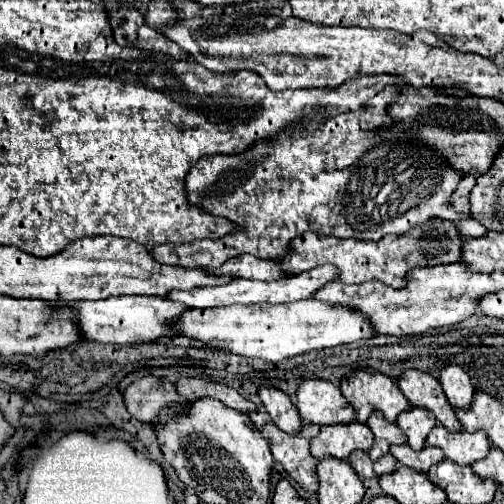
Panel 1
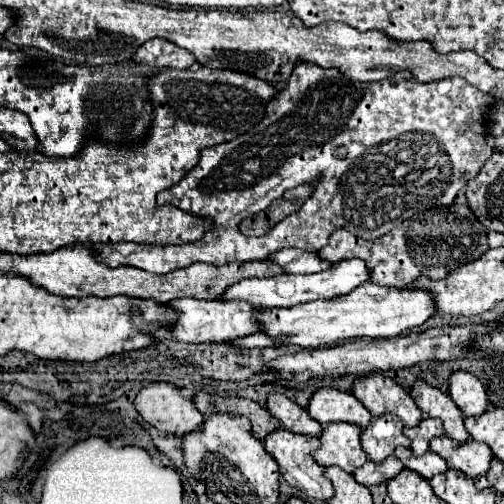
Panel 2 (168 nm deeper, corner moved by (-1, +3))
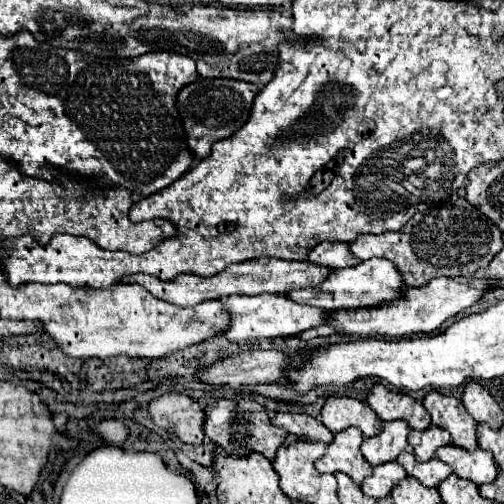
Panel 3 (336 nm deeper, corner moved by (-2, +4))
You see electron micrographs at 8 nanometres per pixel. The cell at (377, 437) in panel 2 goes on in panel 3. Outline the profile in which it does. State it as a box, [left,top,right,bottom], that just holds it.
[361,419,411,465]

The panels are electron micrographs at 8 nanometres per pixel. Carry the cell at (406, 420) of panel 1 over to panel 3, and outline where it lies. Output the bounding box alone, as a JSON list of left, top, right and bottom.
[409,425,451,461]

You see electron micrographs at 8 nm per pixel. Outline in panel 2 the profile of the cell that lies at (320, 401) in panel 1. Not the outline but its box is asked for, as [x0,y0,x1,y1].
[308,388,372,428]

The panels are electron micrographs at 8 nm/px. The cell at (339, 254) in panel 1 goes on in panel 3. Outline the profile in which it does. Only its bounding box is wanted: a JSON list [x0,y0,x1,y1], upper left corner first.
[349,197,501,287]

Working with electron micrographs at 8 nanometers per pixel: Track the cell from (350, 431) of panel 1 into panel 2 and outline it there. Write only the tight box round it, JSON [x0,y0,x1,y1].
[314,424,368,474]

